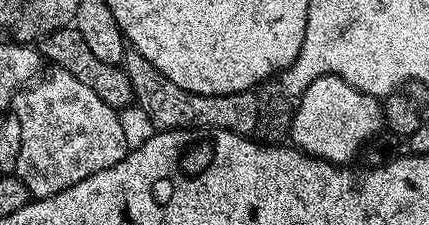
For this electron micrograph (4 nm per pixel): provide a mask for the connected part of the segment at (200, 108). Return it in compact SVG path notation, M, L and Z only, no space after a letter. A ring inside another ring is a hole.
M133 50L127 51L124 57L124 67L128 74L128 82L132 82L137 107L146 111L148 118L152 118L159 129L199 128L238 132L242 136L257 133L260 109L257 95L253 91L223 96L192 94L192 90L184 90L176 86L176 82L164 78L164 74L160 74L160 70L156 70L152 62L144 58L144 54Z

